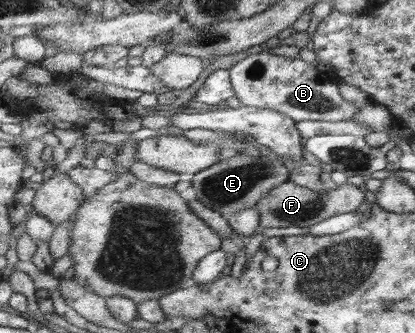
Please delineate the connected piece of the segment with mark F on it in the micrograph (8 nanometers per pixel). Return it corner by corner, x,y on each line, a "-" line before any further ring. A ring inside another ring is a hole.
288,180
284,184
280,184
280,186
268,190
268,194
261,201
258,201
255,207
261,212
262,227
286,228
286,226
302,226
302,228
309,228
327,218
338,216
338,214
355,212
362,206
364,201
366,201
364,190
350,183
318,193

